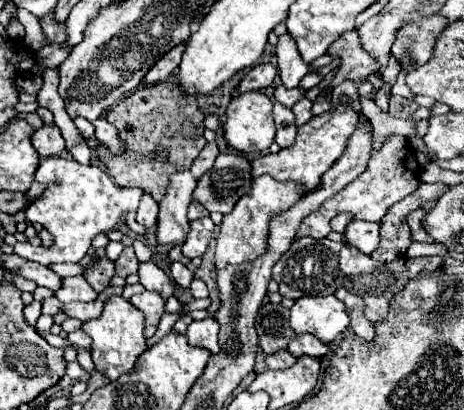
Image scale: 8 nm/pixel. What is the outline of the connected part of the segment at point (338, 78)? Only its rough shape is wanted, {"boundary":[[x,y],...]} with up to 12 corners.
{"boundary":[[356,31],[340,35],[328,51],[342,63],[326,90],[347,79],[364,81],[376,61],[360,47]]}

